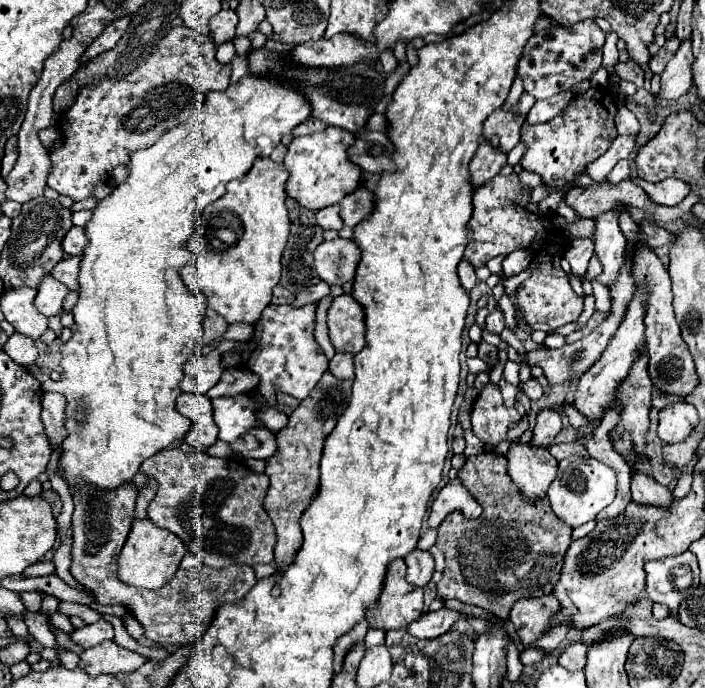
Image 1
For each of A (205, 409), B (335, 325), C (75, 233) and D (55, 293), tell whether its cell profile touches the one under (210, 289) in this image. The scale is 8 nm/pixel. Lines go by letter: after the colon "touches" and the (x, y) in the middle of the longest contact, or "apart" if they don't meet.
A: apart
B: apart
C: apart
D: apart

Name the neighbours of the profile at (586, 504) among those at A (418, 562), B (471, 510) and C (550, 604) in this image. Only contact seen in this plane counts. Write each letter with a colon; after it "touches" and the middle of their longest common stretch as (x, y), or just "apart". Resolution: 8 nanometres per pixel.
A: apart
B: apart
C: apart

